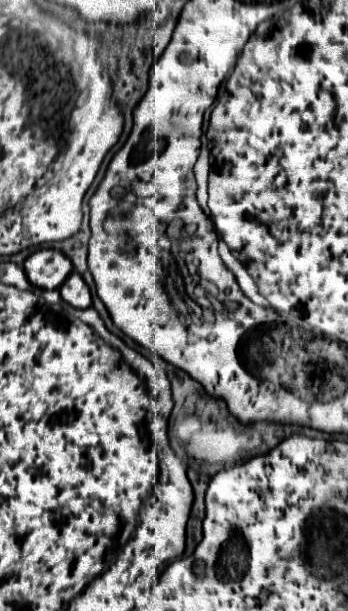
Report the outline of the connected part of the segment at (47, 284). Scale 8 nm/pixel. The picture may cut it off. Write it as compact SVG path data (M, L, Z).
M38 250L24 262L26 278L42 290L56 290L72 272L72 262L58 250Z

